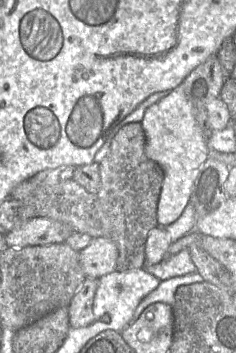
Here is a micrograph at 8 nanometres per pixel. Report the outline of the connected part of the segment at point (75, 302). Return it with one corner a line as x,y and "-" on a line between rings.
86,277
75,293
69,306
69,326
80,328
91,324
94,320
93,301
98,287
98,280

